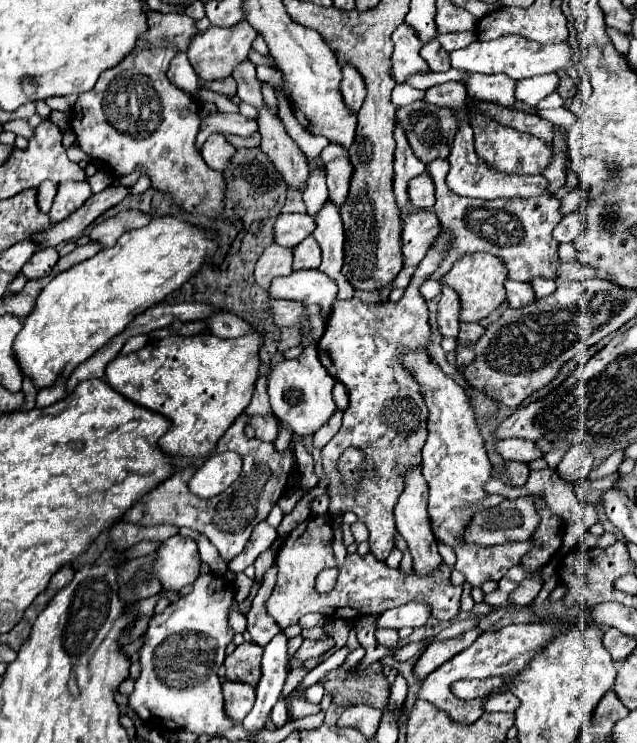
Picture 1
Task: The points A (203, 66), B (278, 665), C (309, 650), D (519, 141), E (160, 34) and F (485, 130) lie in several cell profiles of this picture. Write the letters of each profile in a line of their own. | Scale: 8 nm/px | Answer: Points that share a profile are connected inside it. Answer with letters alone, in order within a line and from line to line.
A
B
C
D F
E

